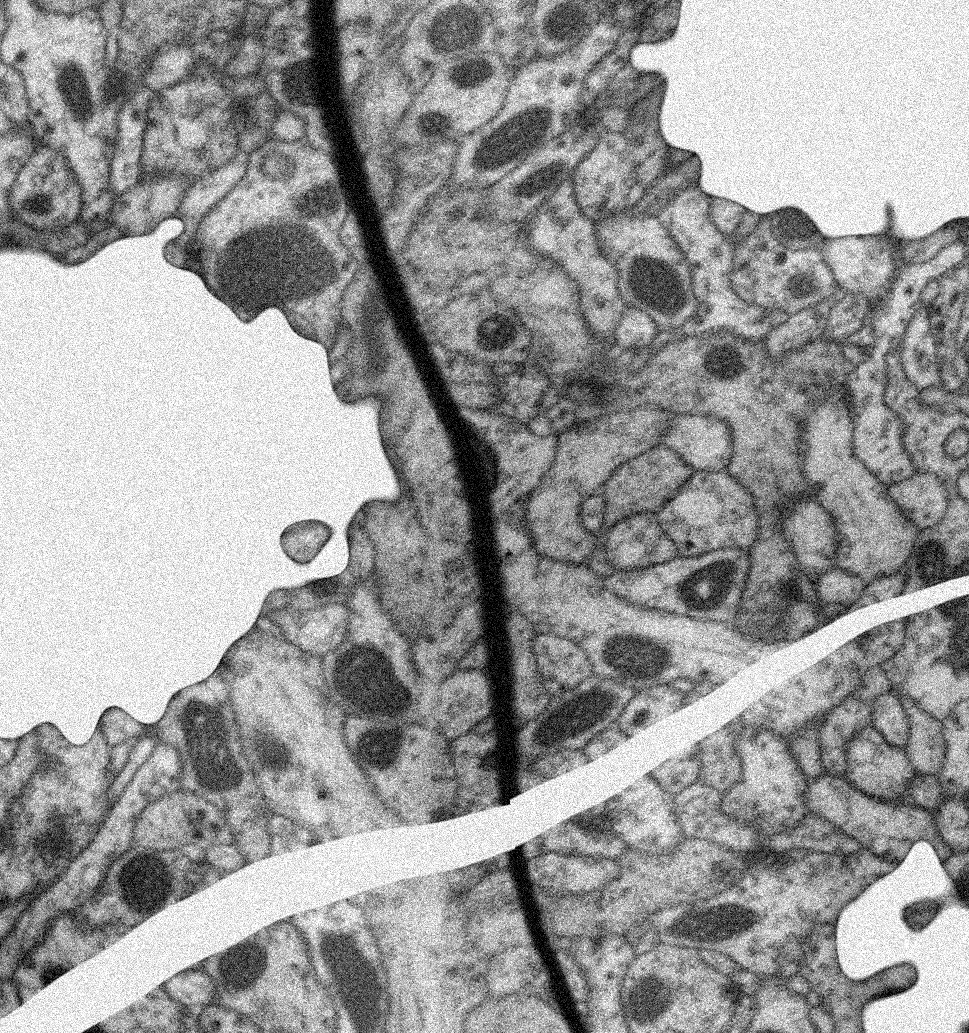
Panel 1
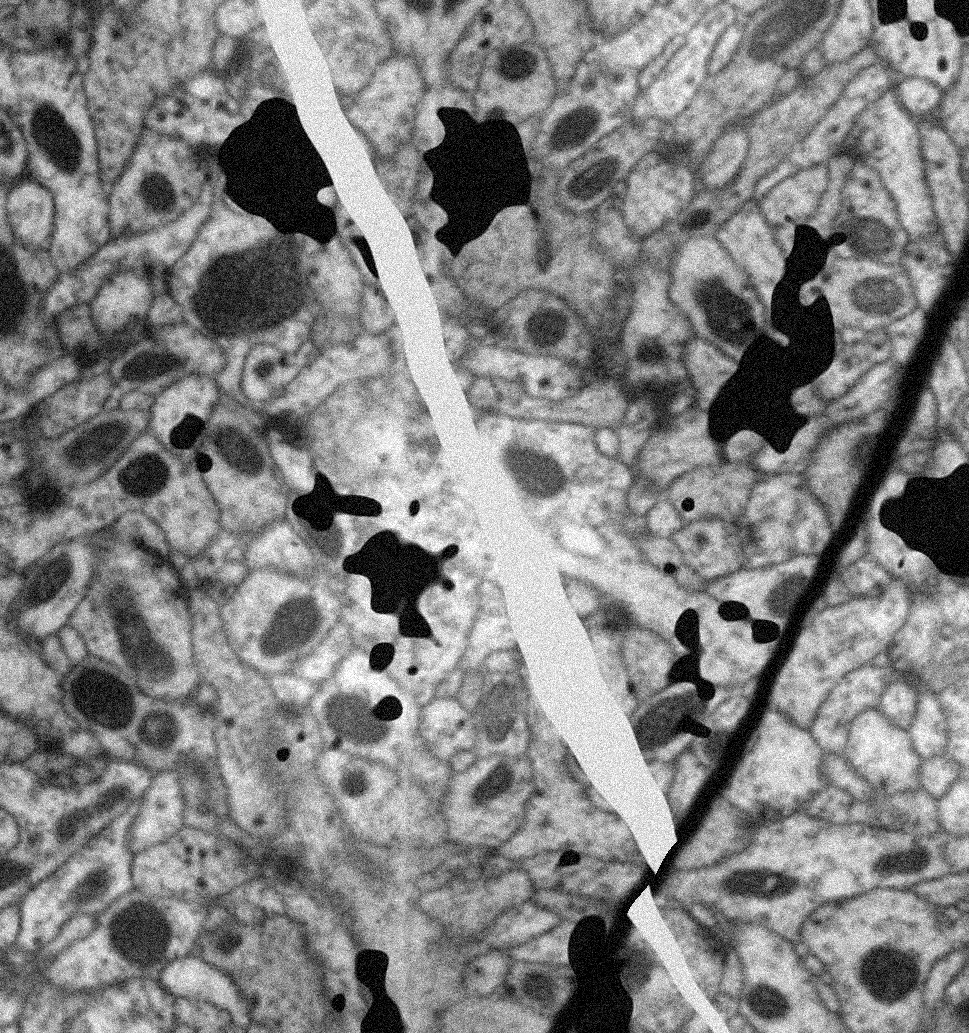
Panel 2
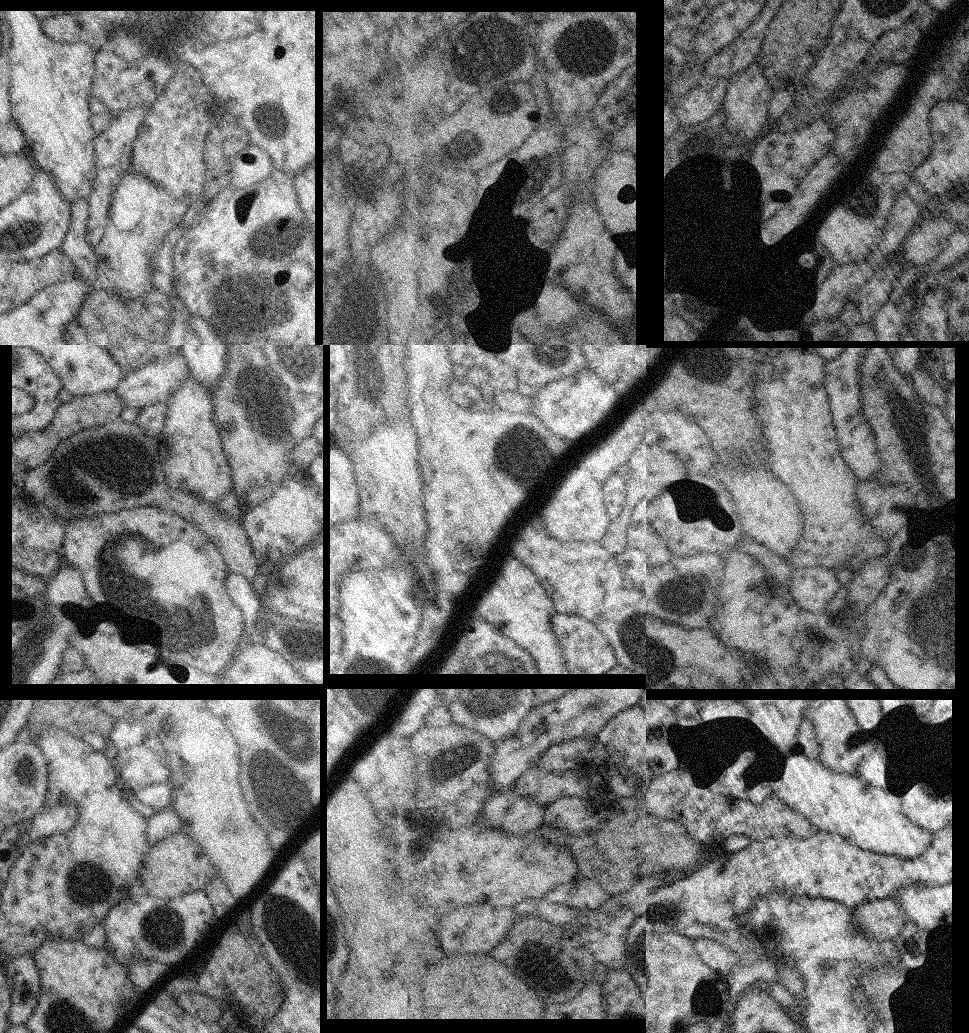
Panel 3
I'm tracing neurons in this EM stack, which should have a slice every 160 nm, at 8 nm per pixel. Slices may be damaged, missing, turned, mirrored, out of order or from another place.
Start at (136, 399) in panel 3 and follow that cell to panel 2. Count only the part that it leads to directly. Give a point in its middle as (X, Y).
(165, 354)

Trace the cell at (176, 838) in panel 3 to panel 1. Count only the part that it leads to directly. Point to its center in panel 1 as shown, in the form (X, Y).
(183, 819)

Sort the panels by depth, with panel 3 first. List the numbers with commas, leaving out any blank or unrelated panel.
3, 1, 2

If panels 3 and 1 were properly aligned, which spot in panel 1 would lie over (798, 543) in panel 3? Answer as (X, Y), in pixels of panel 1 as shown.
(815, 542)

